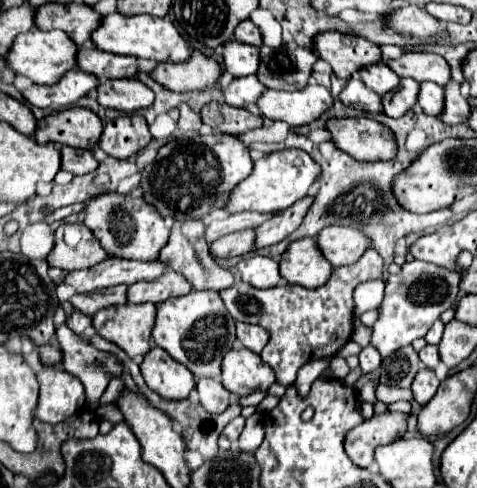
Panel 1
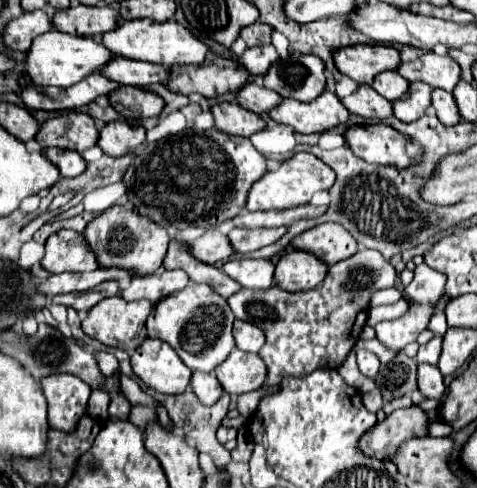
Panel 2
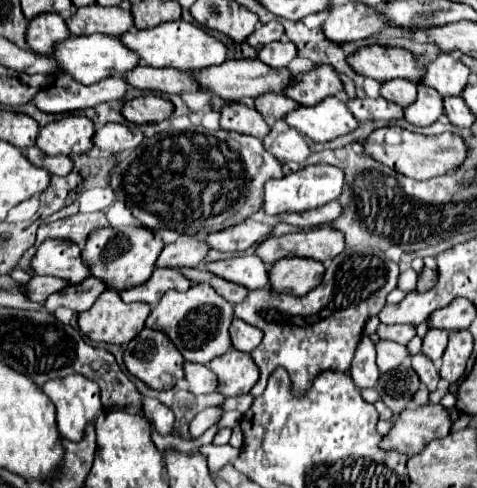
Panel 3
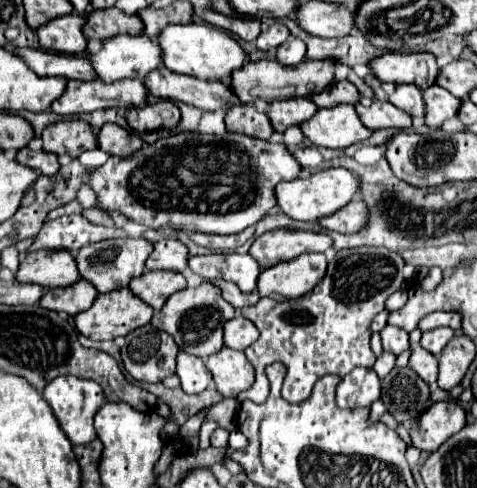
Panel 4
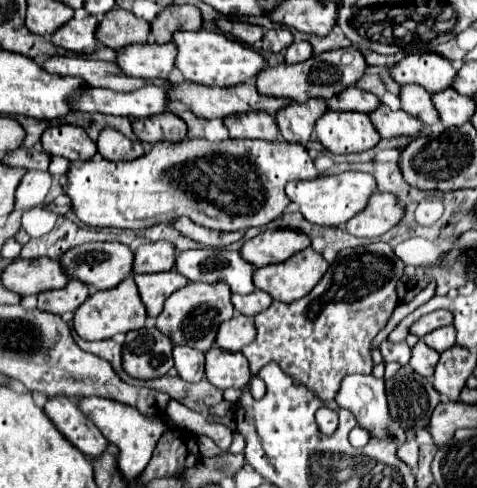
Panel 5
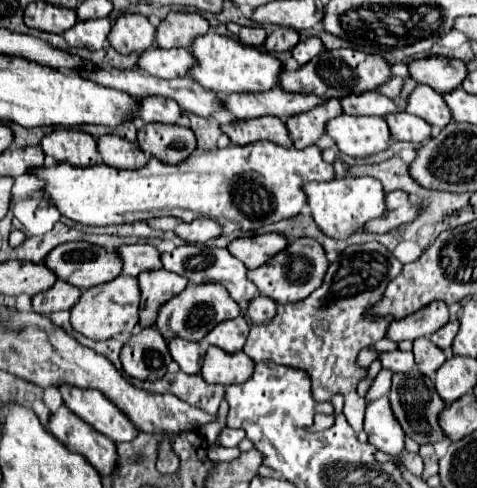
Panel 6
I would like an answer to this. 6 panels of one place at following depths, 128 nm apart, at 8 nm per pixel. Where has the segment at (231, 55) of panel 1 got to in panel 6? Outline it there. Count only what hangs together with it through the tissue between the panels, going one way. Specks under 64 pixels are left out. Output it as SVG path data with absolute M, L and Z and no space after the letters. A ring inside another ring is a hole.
M306 36L302 38L296 48L292 48L292 56L300 62L300 64L308 64L312 58L316 58L320 52L324 52L324 44L318 36Z

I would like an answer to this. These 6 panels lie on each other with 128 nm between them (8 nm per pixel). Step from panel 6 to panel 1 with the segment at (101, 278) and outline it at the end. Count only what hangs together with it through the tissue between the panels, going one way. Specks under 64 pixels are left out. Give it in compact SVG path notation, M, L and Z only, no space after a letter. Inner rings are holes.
M102 194L92 198L84 210L84 224L100 240L100 246L108 252L110 258L154 262L158 260L158 254L170 236L170 230L154 208L148 208L148 204L144 204L140 198L120 194Z

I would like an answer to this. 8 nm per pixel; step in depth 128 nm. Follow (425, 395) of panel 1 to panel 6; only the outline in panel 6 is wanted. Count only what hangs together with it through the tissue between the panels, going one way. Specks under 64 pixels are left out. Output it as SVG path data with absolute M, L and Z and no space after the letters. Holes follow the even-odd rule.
M416 338L412 352L416 358L416 368L424 376L434 376L434 372L446 362L446 354L428 338Z

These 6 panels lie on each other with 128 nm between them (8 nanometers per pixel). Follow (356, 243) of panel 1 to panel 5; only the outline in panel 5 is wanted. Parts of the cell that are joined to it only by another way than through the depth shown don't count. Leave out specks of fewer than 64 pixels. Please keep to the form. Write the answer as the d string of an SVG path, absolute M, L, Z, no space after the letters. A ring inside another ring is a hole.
M264 230L252 240L246 240L240 248L240 256L258 266L276 264L288 260L294 252L310 246L310 240L304 232L298 230Z

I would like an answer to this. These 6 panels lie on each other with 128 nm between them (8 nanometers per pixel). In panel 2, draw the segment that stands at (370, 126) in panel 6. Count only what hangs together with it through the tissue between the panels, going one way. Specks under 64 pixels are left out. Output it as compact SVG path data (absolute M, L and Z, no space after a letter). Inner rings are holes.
M326 90L308 104L298 100L282 100L282 104L270 112L270 118L292 126L300 134L320 134L348 122L350 112L342 106L336 94Z

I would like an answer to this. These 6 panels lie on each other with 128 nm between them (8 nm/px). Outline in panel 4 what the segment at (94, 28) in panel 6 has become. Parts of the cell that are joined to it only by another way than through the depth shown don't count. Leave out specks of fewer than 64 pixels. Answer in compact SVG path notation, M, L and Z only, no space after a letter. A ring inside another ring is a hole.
M80 14L60 16L44 28L36 30L40 38L40 46L46 50L66 52L66 54L82 54L86 50L86 38L82 34L84 18Z

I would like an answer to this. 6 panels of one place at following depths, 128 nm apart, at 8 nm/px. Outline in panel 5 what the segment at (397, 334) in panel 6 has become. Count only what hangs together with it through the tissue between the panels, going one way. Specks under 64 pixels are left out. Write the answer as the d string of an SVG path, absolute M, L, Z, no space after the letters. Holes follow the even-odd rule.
M434 310L422 318L418 318L412 326L410 326L410 334L418 336L418 338L424 338L426 334L434 332L436 328L442 328L442 326L448 326L452 324L454 316L448 312L448 310Z

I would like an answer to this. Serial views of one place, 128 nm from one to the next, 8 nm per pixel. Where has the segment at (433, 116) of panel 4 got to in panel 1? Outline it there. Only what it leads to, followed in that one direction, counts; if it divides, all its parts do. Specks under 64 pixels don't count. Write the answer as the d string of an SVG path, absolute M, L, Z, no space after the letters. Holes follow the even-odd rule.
M402 80L400 88L396 92L390 92L388 96L382 96L382 100L384 100L384 114L390 116L390 118L404 116L418 102L418 92L420 92L420 82L416 82L416 80Z

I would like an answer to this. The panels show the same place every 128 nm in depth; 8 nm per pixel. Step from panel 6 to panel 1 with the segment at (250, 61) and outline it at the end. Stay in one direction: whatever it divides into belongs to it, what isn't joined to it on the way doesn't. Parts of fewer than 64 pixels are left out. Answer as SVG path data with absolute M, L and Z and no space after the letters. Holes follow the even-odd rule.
M116 12L116 14L104 16L100 28L92 34L92 42L104 52L148 58L156 62L186 62L192 56L192 46L182 38L178 28L168 18L156 18L148 14L122 16Z

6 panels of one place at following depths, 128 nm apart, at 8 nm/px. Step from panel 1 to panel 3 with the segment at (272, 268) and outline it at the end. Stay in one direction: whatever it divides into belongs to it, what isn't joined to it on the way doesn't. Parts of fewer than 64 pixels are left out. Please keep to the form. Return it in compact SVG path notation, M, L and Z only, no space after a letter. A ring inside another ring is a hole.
M256 254L206 262L204 268L208 272L212 272L224 280L236 282L248 290L260 290L268 284L268 266Z

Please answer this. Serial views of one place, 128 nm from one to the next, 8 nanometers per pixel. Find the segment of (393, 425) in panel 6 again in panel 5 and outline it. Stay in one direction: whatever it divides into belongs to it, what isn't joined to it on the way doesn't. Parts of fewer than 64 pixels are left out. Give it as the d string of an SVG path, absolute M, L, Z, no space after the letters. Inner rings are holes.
M350 374L344 378L340 392L336 394L340 408L350 408L358 426L368 430L372 438L392 440L392 418L388 412L384 380L364 374Z

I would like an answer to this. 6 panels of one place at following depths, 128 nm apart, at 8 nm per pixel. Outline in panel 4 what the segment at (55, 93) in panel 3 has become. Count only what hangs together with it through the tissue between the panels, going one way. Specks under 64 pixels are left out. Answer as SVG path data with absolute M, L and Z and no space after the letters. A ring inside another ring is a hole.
M70 80L64 96L54 100L52 112L60 116L72 116L80 112L94 112L102 108L132 108L148 102L148 88L144 80L118 80L112 84L104 82L82 82Z

